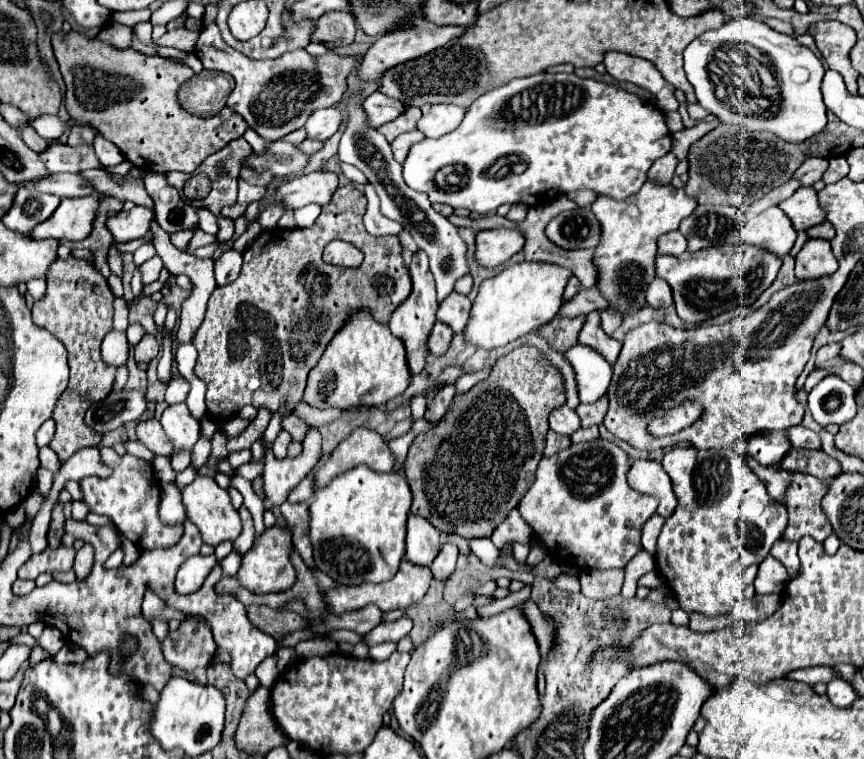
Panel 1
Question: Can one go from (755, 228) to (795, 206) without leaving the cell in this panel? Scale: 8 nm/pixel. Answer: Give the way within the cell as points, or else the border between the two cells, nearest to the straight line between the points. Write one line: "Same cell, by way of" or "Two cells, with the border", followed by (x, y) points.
Two cells, with the border (777, 205), (789, 217), (789, 220), (791, 220), (793, 228), (798, 233)

